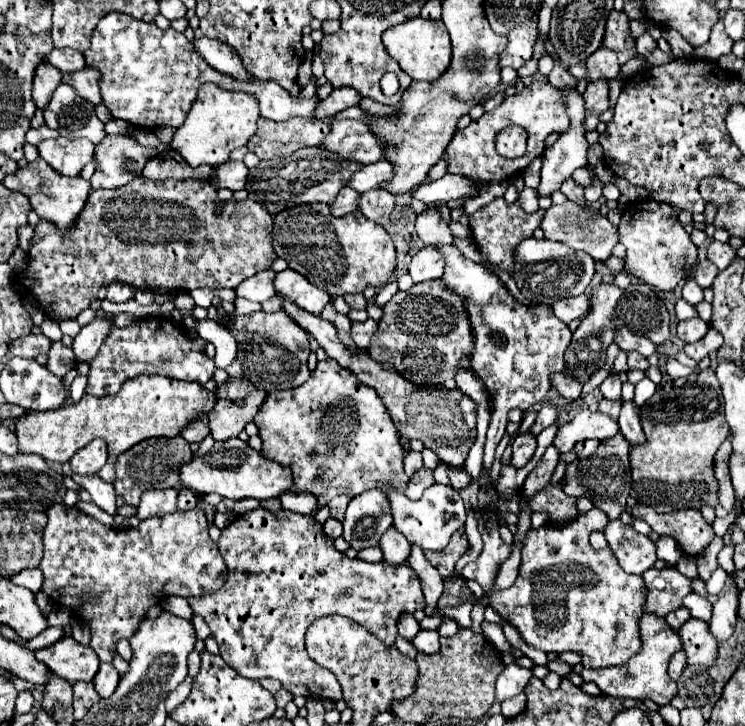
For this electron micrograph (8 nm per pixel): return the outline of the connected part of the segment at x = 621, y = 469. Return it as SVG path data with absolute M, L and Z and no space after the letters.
M614 436L596 448L596 452L590 458L576 460L568 464L566 476L564 476L564 488L570 492L570 496L590 496L596 504L596 508L604 510L610 520L620 518L620 514L626 510L626 498L632 486L630 478L630 446L626 444L624 436Z

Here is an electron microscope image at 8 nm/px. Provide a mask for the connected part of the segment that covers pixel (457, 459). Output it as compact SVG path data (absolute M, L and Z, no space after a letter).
M282 298L282 308L284 312L296 320L296 324L300 324L306 332L310 332L318 344L326 350L326 354L334 360L338 360L340 366L352 370L352 374L356 374L356 378L374 388L378 392L378 396L382 398L382 402L386 404L398 432L404 432L410 438L418 438L424 442L426 448L430 448L440 460L452 464L452 466L462 466L470 446L476 440L476 404L462 394L460 390L446 390L446 388L416 388L414 384L408 384L406 380L400 378L400 374L396 372L396 368L390 368L388 364L376 364L376 360L372 360L364 350L360 354L350 354L338 340L336 336L336 328L334 324L330 324L328 320L304 312L302 308L298 308L292 300Z

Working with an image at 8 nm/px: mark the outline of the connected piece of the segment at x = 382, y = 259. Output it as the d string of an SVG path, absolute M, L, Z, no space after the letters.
M300 204L284 208L274 216L272 244L274 252L284 258L292 270L306 276L330 296L358 294L366 286L380 288L390 282L396 268L396 250L390 234L382 226L364 218L360 210L350 216L336 218L328 204Z

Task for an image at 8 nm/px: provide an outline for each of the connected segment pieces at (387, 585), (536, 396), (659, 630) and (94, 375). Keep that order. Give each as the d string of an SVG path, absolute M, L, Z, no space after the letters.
M256 508L242 516L236 516L224 530L218 540L218 550L222 552L228 566L228 580L220 592L212 592L212 596L202 596L196 600L188 600L194 614L202 616L212 630L214 640L220 646L220 656L226 664L232 664L242 676L252 680L260 678L278 678L288 692L294 696L314 696L314 698L330 698L338 702L342 698L338 678L326 668L318 666L306 652L304 636L308 626L326 614L346 616L368 632L372 632L386 646L394 646L398 636L396 622L400 614L414 612L424 608L424 596L420 588L420 580L416 572L412 572L406 564L382 564L382 562L364 562L358 558L348 558L346 554L334 548L334 540L324 534L324 526L316 522L312 516L302 516L286 510L270 512L266 508Z
M438 244L436 248L446 260L442 280L448 284L448 288L452 288L452 292L466 298L468 312L472 312L476 346L470 362L492 400L492 422L484 446L484 468L490 470L496 446L506 432L506 414L512 408L528 412L538 402L546 400L548 392L552 390L552 376L566 370L564 352L572 340L572 332L560 318L554 316L550 306L518 304L502 286L498 276L468 260L454 244Z
M652 612L644 614L640 620L640 630L644 636L644 648L640 650L640 656L632 656L632 660L628 660L628 664L620 664L616 668L584 668L582 670L582 678L584 682L594 682L600 686L600 690L608 696L616 696L616 698L638 698L638 700L652 700L658 706L670 704L672 696L676 694L676 682L670 680L666 668L670 658L682 650L682 640L678 636L676 630L672 630L666 622L666 618L656 616Z
M152 316L152 318L142 318L132 322L126 328L118 328L112 322L110 334L106 336L104 344L100 346L98 356L90 362L90 372L88 372L88 386L86 394L92 396L112 396L120 390L124 380L138 376L138 374L162 374L168 378L178 378L178 380L196 380L200 384L206 384L208 380L214 378L216 364L212 358L206 356L206 340L198 338L188 338L184 328L170 318L164 316Z

